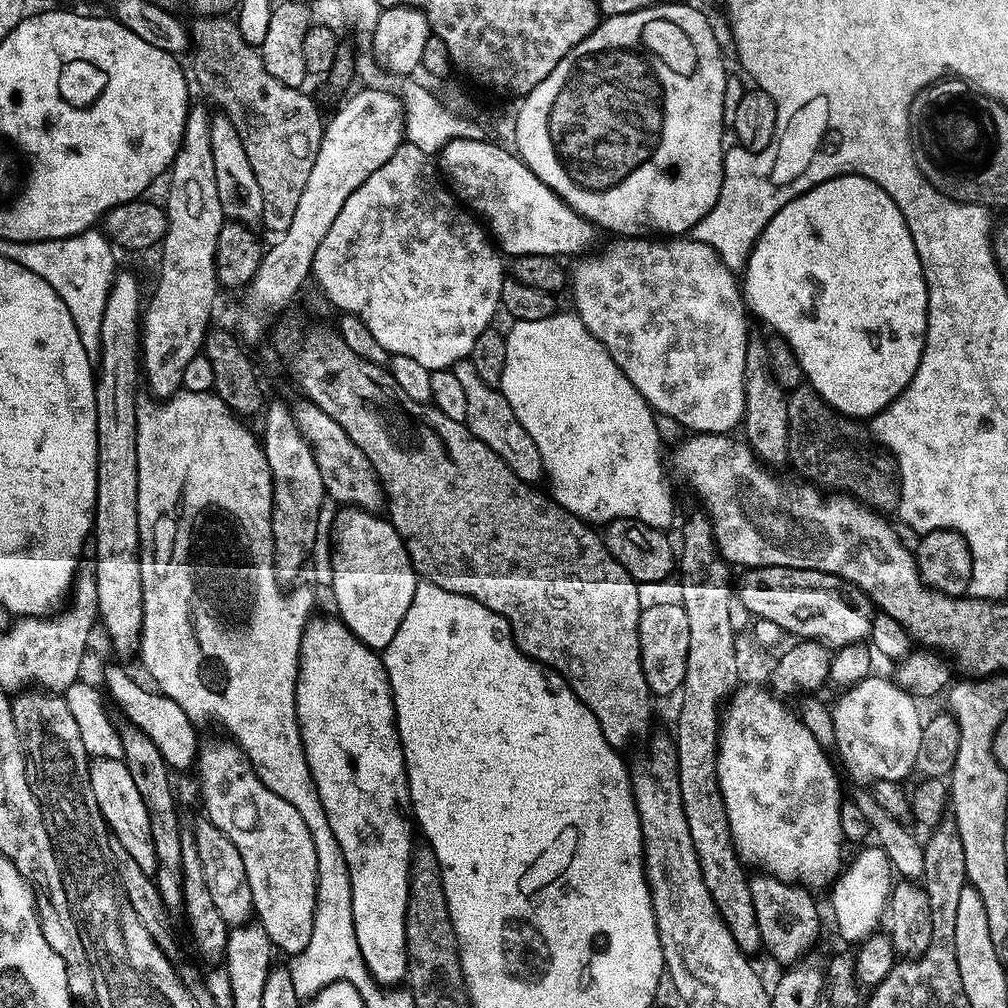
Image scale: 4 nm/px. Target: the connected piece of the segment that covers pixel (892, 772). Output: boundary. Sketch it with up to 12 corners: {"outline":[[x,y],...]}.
{"outline":[[871,674],[831,705],[856,780],[912,776],[917,701]]}

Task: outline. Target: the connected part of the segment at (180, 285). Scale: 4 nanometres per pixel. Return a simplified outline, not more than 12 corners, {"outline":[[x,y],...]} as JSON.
{"outline":[[189,107],[172,159],[156,293],[147,395],[183,389],[216,304],[212,116]]}

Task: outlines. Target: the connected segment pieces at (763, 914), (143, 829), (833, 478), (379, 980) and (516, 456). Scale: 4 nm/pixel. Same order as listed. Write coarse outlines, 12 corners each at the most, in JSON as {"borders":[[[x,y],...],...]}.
{"borders":[[[756,874],[760,943],[783,966],[820,936],[813,893]],[[123,760],[88,773],[109,833],[147,876],[157,862],[142,794]],[[810,386],[788,397],[788,460],[881,513],[900,471]],[[304,626],[306,762],[358,950],[408,974],[414,824],[381,653]],[[471,359],[450,371],[466,393],[466,421],[518,478],[544,476],[534,438],[499,387]]]}

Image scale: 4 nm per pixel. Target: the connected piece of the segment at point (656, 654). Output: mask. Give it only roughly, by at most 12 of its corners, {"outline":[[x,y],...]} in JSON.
{"outline":[[652,604],[638,622],[653,697],[679,693],[690,625],[683,604]]}

